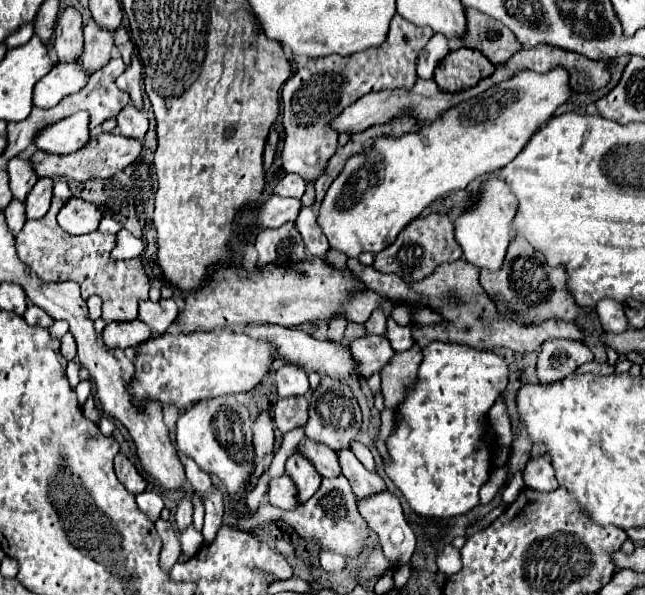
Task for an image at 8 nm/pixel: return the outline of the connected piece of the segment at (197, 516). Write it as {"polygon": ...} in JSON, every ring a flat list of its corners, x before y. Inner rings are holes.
{"polygon":[[193,494,193,524,195,524,197,530,201,530,201,526,203,526,203,514,205,514,203,496,201,494]]}

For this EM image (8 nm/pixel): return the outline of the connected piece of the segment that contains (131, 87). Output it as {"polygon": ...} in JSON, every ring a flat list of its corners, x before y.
{"polygon":[[133,56,131,58,131,64,127,66,127,70,115,80,117,88,127,92,133,100,133,104,137,108,143,108,143,94,141,94,141,64,139,60]]}

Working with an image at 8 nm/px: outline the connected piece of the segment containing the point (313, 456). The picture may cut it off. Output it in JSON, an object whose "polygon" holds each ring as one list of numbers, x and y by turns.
{"polygon":[[307,438,303,444,297,446,297,452,303,454,323,478,341,474,341,468,337,468,337,454,331,448,327,448,325,444,319,444]]}

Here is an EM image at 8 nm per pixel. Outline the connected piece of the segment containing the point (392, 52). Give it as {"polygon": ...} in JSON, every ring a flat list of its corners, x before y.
{"polygon":[[395,14,387,40,383,44,367,48,353,56,333,54,325,58,307,60,307,64,299,68,297,74,291,76,281,90,285,128,285,140,281,150,283,168,287,172,303,176,305,182,315,182,337,150,337,132,331,128,331,120,365,94,395,88,411,88,417,80,417,54,433,34,435,32,429,26,409,24,409,20]]}

